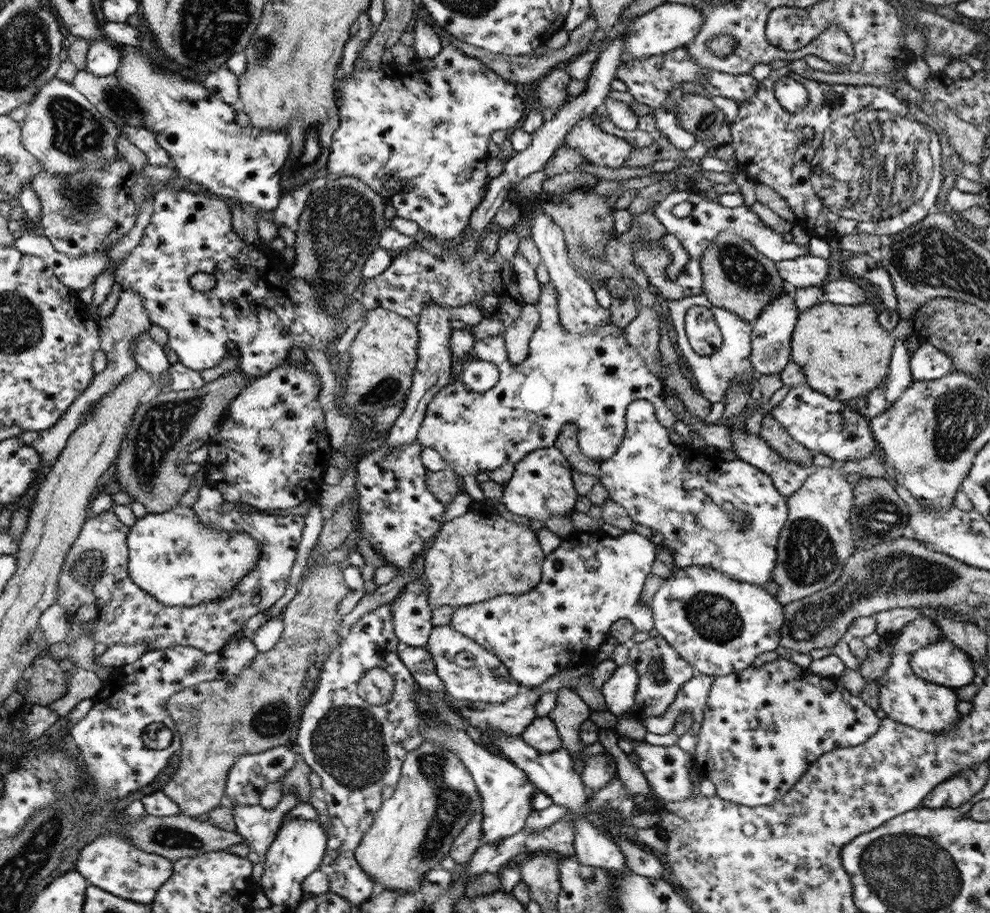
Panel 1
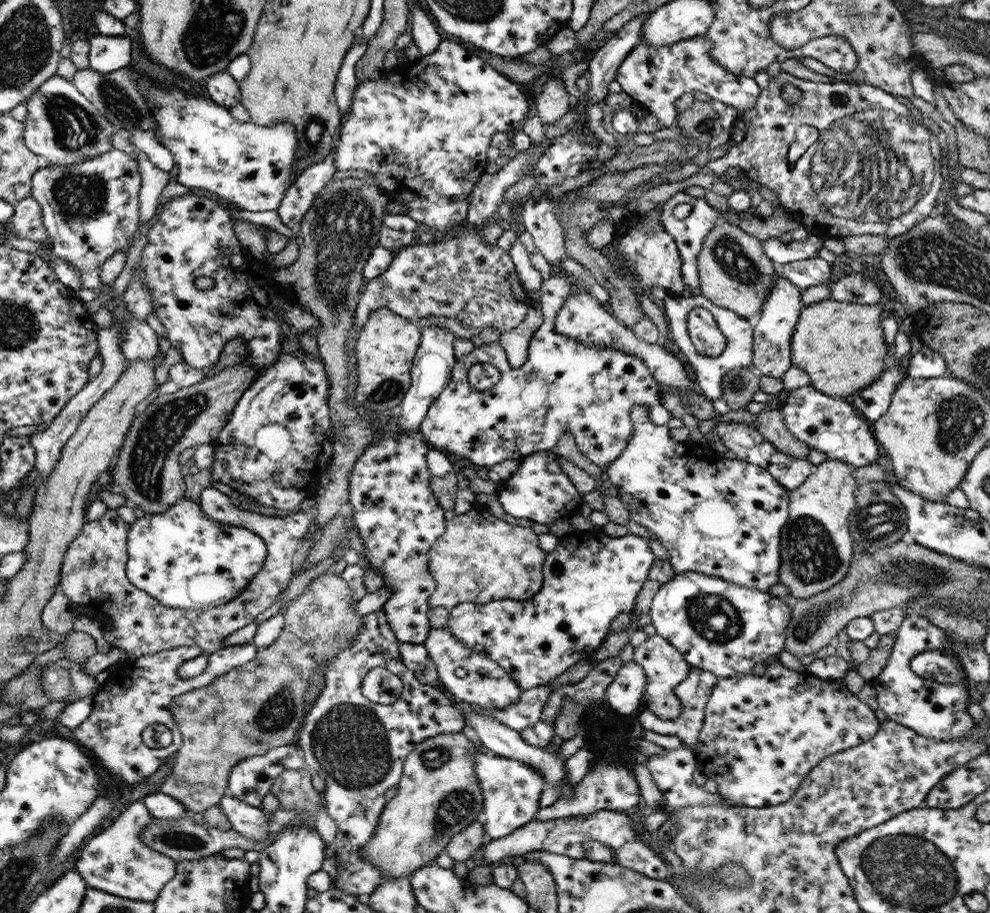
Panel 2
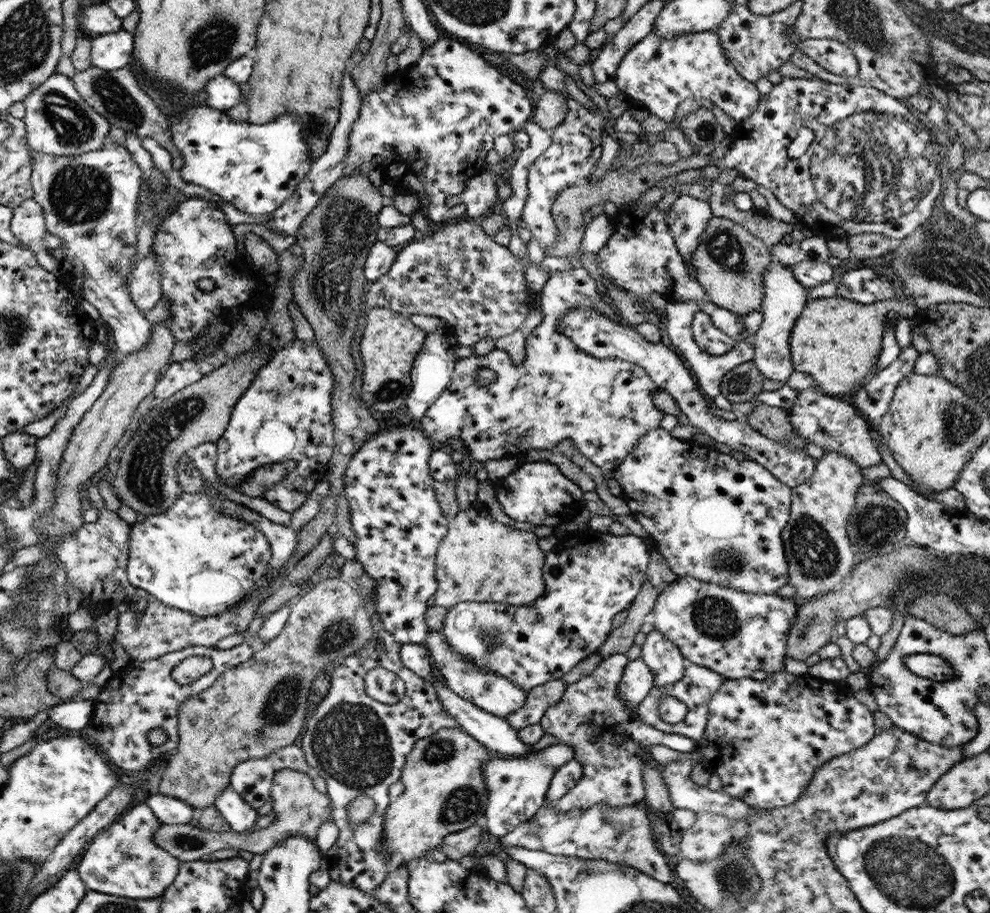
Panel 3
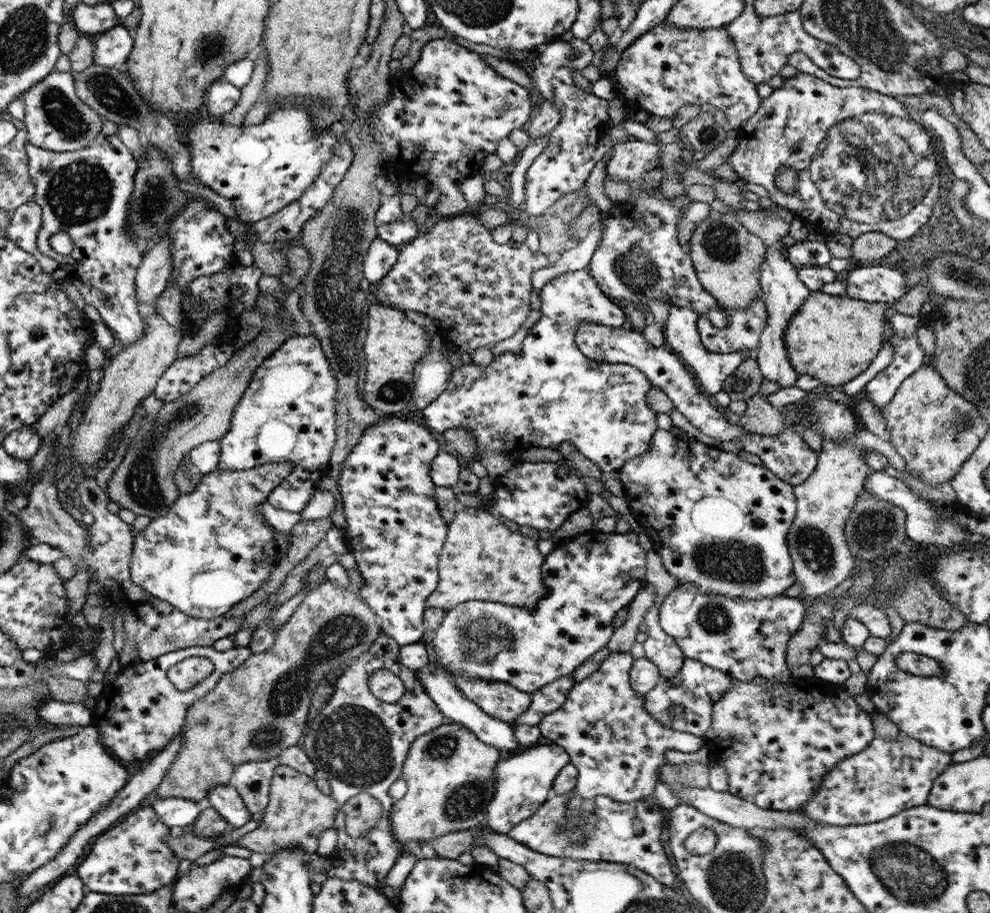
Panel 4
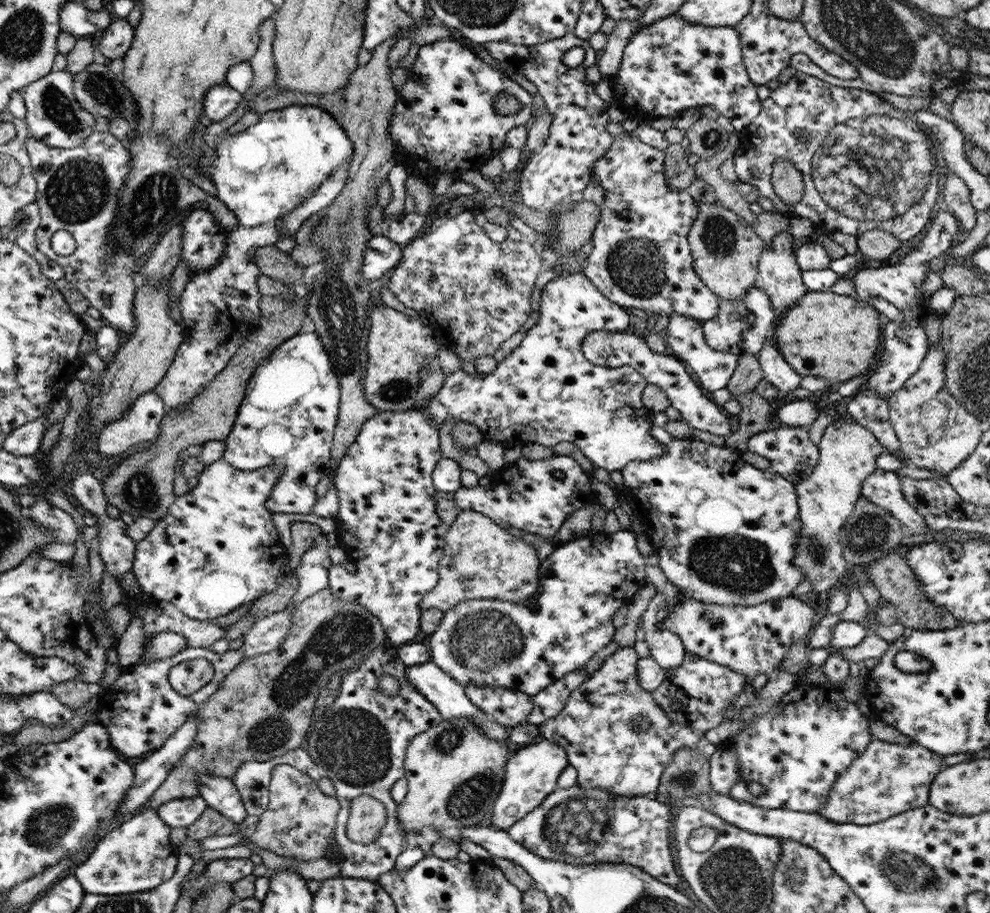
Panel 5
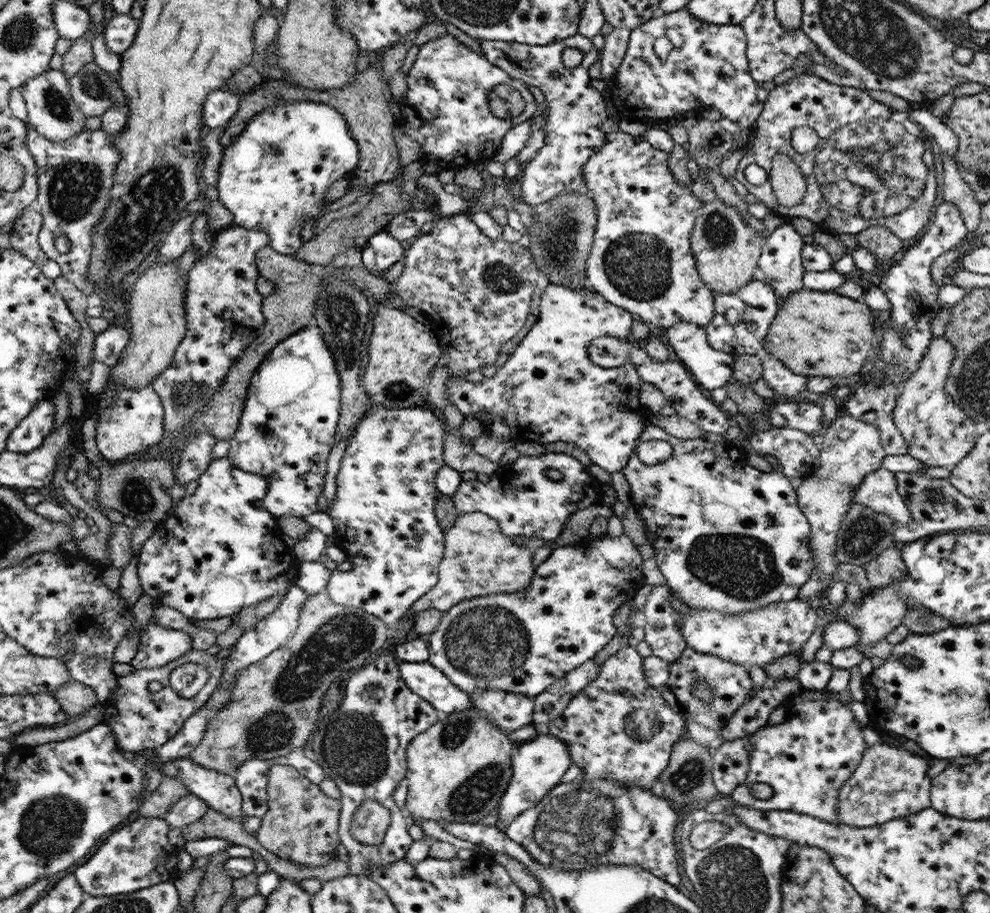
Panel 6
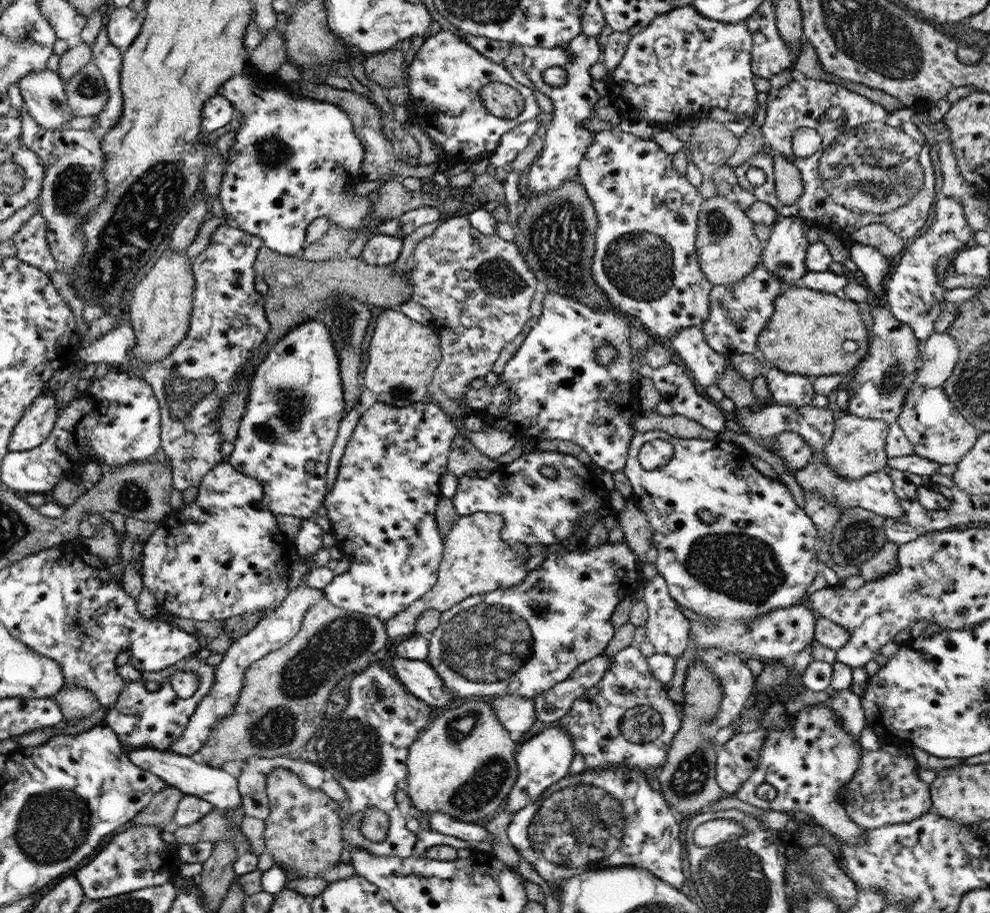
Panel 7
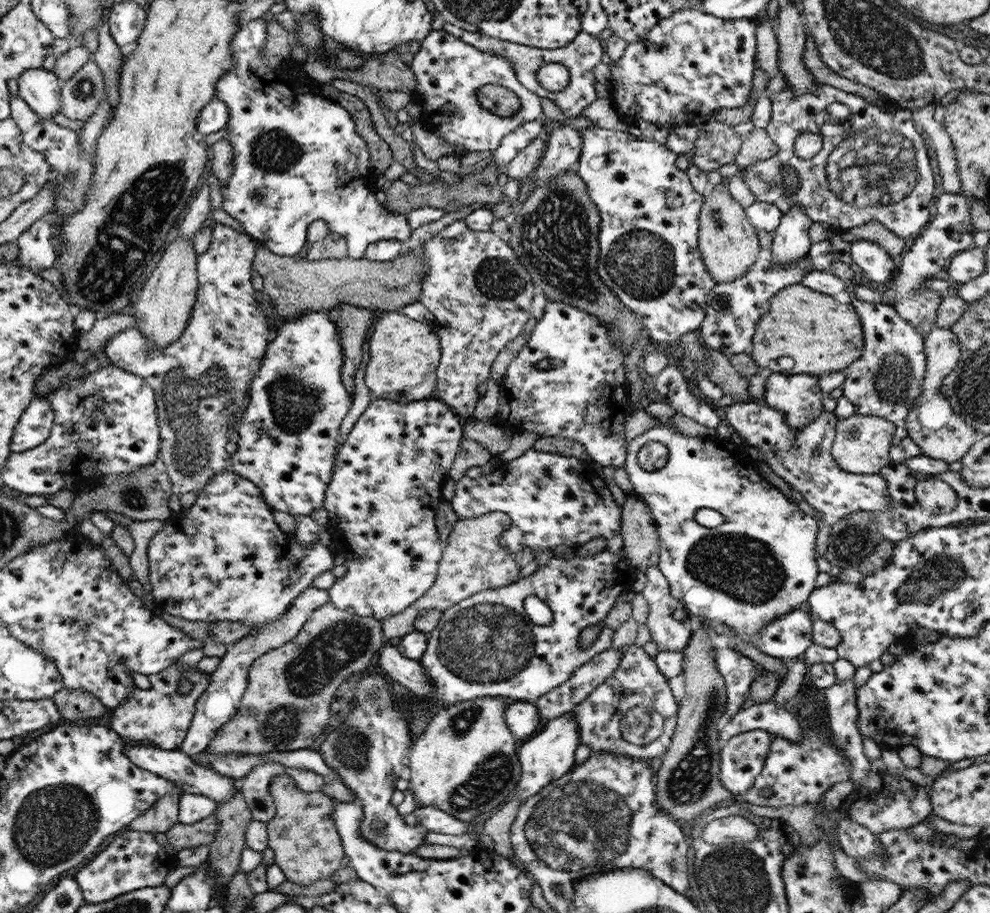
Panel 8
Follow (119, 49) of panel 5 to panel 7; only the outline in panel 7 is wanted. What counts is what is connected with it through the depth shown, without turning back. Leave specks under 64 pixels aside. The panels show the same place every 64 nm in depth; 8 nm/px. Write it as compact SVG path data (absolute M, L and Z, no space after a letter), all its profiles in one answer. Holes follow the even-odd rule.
M132 6L116 8L111 12L107 19L108 25L104 28L112 46L122 51L127 49L140 33L144 19L144 12L136 12Z

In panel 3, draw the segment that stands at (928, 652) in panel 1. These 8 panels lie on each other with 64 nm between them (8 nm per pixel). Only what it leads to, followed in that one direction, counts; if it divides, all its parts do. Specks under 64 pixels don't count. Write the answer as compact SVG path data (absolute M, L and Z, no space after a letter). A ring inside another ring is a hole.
M926 653L906 656L904 665L916 676L938 680L938 682L948 682L954 678L954 667L944 657Z

